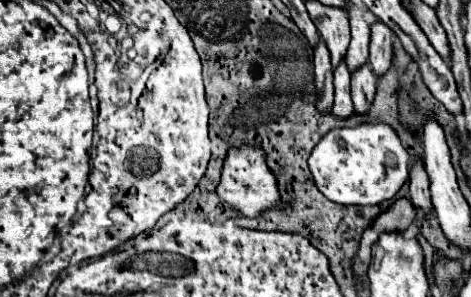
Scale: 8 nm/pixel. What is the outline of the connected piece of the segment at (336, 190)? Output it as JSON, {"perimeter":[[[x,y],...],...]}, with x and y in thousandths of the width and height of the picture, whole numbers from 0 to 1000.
{"perimeter":[[[764,418],[752,431],[718,431],[696,444],[654,532],[658,586],[671,633],[705,680],[743,687],[811,687],[841,660],[866,606],[870,532],[849,485],[841,444],[820,418]]]}

